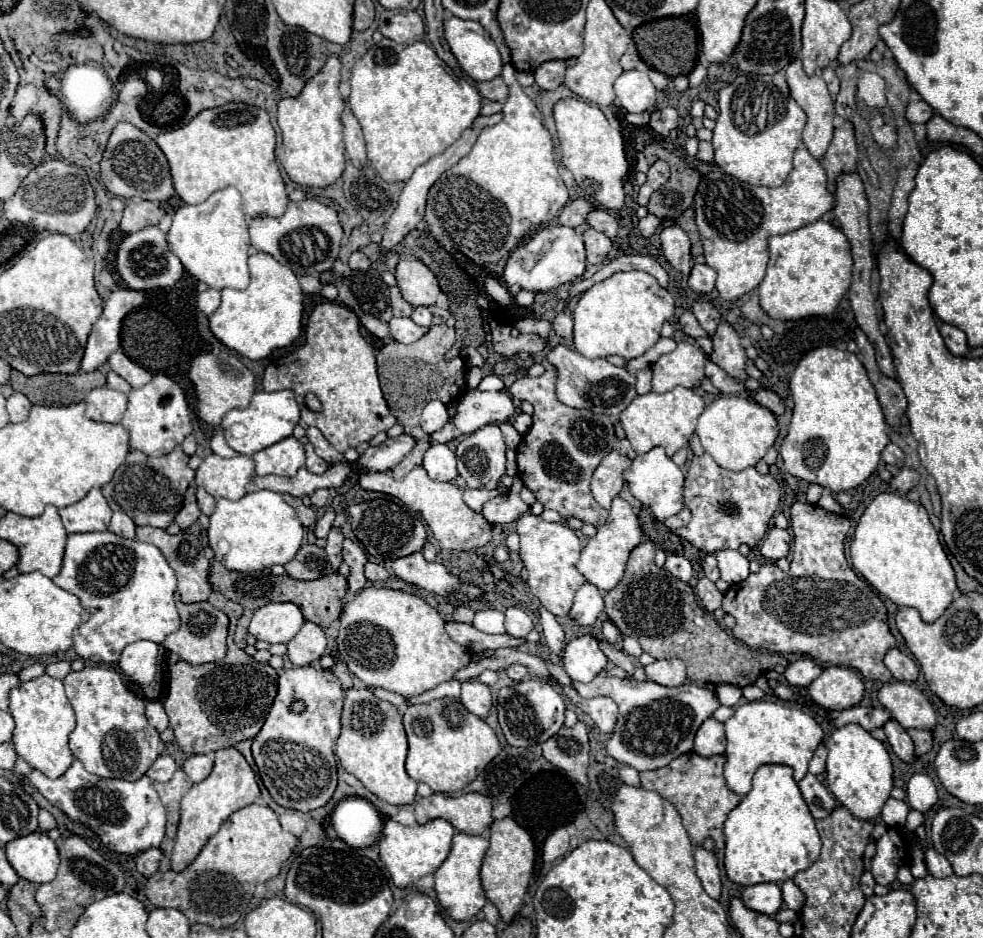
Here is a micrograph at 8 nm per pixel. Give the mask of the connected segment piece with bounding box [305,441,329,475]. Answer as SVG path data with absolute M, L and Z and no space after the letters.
M309 441L305 443L305 455L307 455L307 463L305 463L305 469L307 469L307 471L321 475L321 473L325 473L325 469L329 469L329 465L327 465L321 457L315 455L313 445L311 445Z

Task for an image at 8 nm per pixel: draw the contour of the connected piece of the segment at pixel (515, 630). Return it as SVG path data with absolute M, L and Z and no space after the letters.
M509 607L505 611L505 629L511 637L525 637L533 629L533 621L523 609Z

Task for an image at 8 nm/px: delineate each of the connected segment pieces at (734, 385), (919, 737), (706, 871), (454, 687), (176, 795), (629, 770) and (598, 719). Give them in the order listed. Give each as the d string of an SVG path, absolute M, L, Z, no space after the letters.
M711 361L705 365L705 377L711 381L713 387L717 387L725 395L739 395L743 391L757 391L757 389L761 389L759 381L747 379L747 383L739 383L737 379L729 377L721 367L713 365Z
M909 729L907 731L913 739L913 745L915 745L915 755L925 755L931 747L933 747L933 735L929 731L921 731L921 729Z
M699 845L695 849L695 867L697 867L697 877L703 883L703 889L713 899L719 899L719 895L721 895L721 877L719 877L719 867L717 867L715 853L707 851L703 845Z
M451 679L451 681L447 681L447 683L437 685L435 689L431 689L431 691L427 691L427 693L423 693L423 695L411 697L411 699L407 701L407 705L415 705L415 703L427 703L427 701L441 699L441 697L455 697L455 699L459 699L459 693L461 693L459 689L461 689L461 681Z
M177 769L169 783L155 783L155 789L167 809L167 837L175 837L179 825L179 801L191 789L191 783L183 769Z
M623 765L619 775L621 775L621 781L623 781L625 785L631 785L631 787L639 787L639 785L641 785L641 781L639 781L639 771L633 769L633 767L629 767L629 765Z
M563 687L563 693L583 711L587 713L593 723L603 731L603 733L613 733L615 721L617 721L617 703L611 697L595 697L595 699L583 699L577 695L573 687Z

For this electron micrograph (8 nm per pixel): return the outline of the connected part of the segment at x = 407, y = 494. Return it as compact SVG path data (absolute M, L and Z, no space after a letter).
M415 467L405 479L395 481L389 473L363 473L359 477L359 485L367 491L379 491L401 499L411 511L419 511L425 523L429 525L433 537L439 541L443 549L453 551L471 551L483 547L491 541L491 525L483 519L483 515L471 511L463 501L463 489L455 483L439 483L429 479L423 467Z

